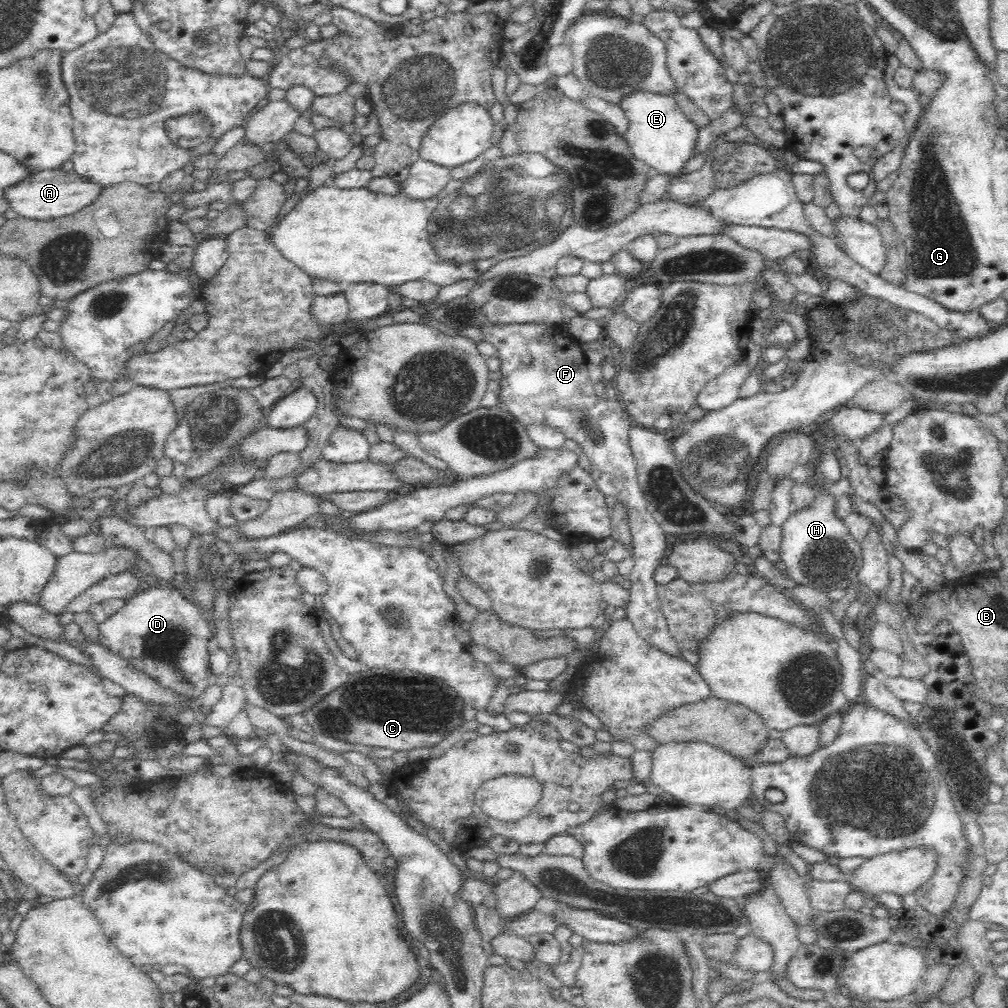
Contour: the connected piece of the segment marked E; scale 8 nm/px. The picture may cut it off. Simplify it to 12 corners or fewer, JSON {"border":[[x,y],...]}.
{"border":[[630,91],[624,136],[654,173],[677,174],[699,129],[674,96]]}

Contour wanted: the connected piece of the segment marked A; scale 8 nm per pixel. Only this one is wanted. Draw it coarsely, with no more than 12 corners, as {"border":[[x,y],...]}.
{"border":[[41,170],[6,190],[12,210],[38,220],[74,214],[106,185]]}

